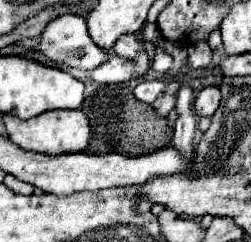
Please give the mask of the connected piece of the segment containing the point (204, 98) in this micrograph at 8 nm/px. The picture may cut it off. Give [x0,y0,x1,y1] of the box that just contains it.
[196,86,220,116]

